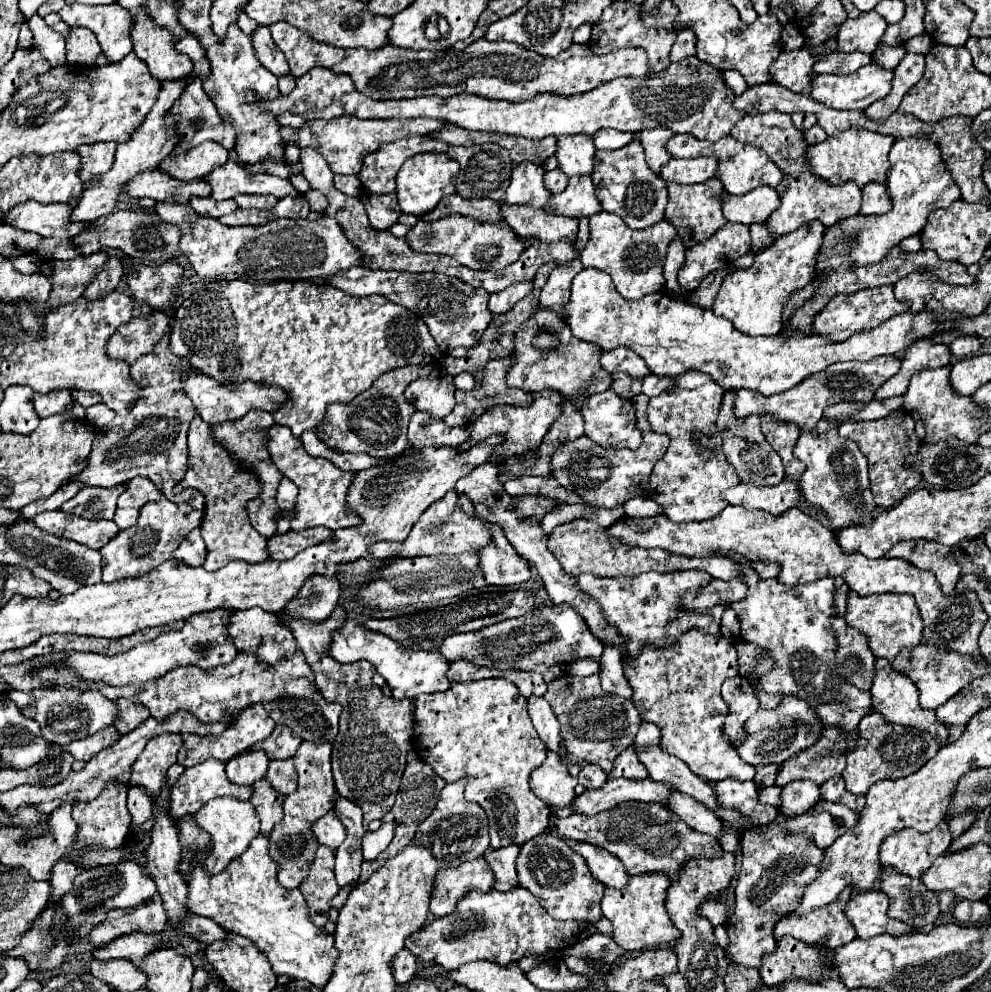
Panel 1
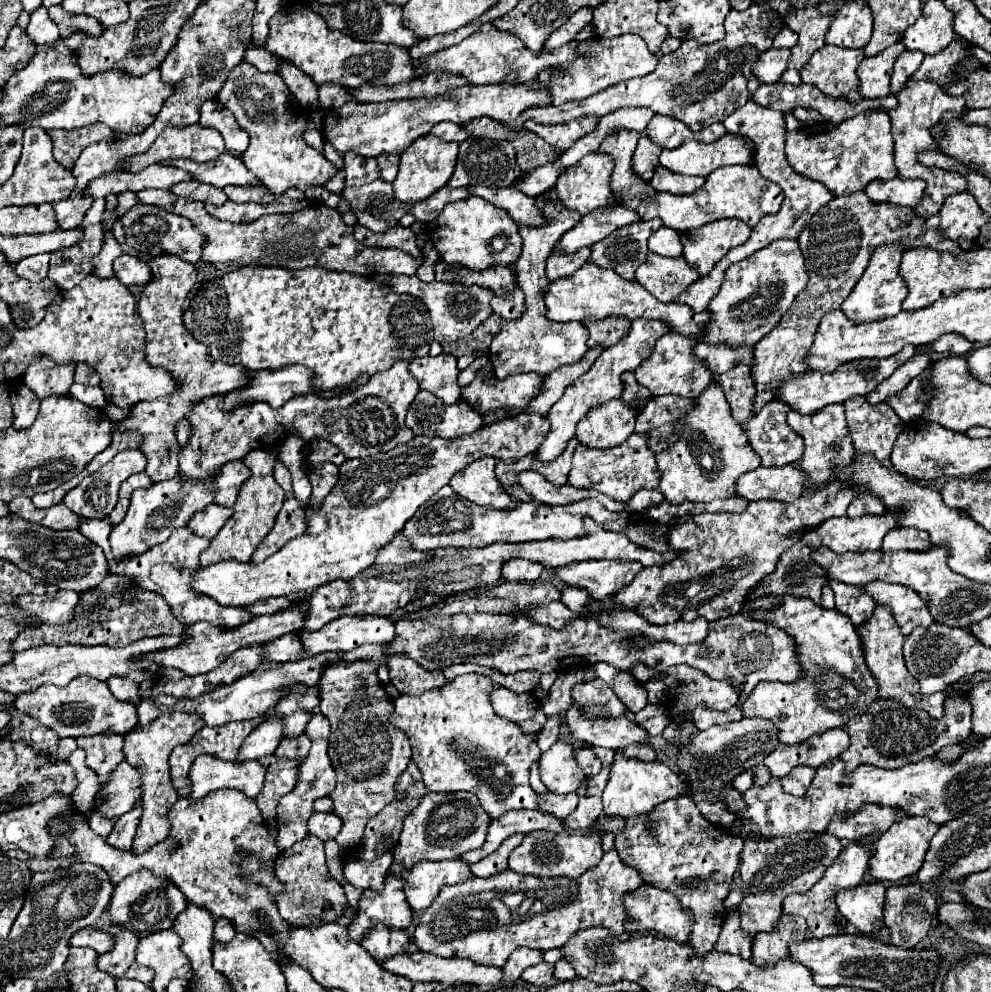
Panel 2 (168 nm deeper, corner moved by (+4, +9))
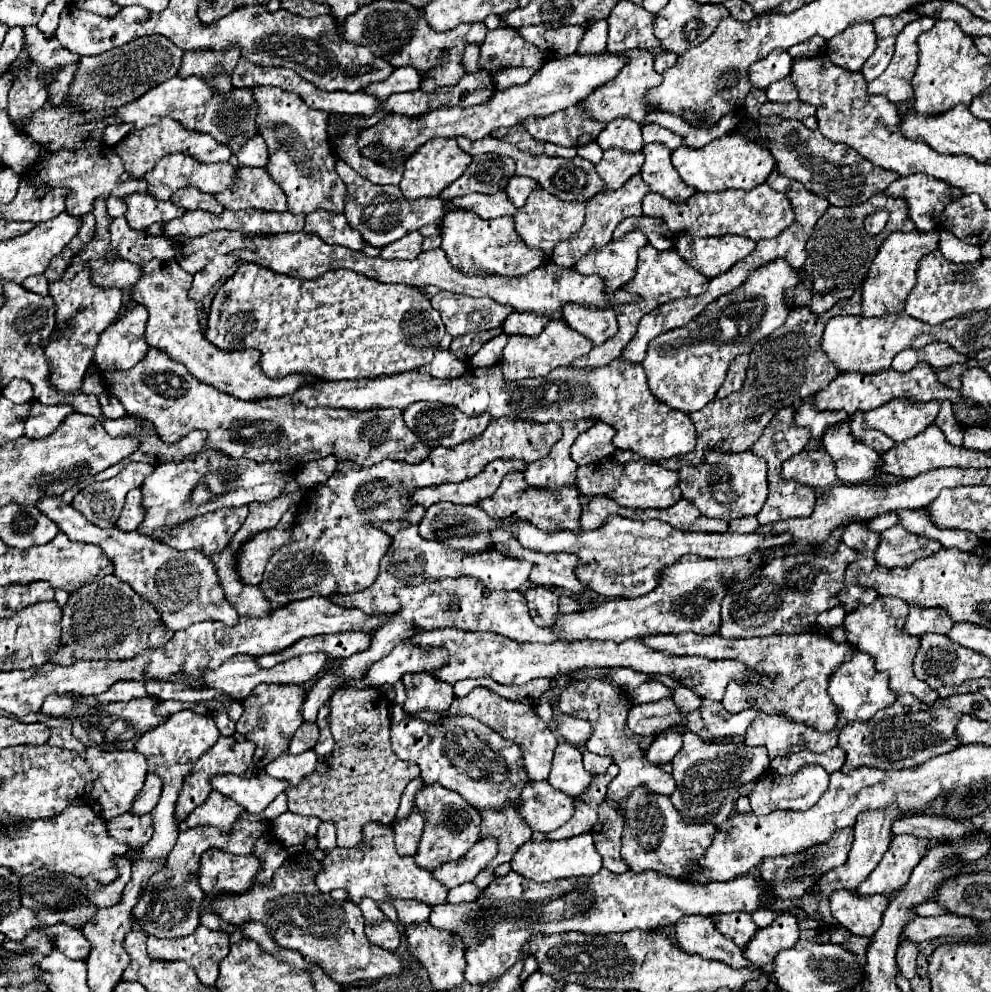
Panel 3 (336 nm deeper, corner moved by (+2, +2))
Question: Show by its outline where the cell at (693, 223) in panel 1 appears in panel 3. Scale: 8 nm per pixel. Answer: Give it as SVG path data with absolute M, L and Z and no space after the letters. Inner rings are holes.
M646 144L642 152L646 160L640 174L652 192L662 194L672 202L684 202L696 192L680 180L676 168L670 162L670 152L664 148L664 144Z

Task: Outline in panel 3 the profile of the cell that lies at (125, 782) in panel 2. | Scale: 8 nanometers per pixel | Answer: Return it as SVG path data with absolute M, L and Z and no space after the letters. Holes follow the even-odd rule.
M148 774L148 776L146 776L146 782L144 782L144 788L138 792L138 796L136 796L136 800L134 800L130 812L132 812L132 814L138 814L138 816L140 816L140 814L148 814L148 812L156 806L156 802L158 802L160 788L162 788L160 778Z

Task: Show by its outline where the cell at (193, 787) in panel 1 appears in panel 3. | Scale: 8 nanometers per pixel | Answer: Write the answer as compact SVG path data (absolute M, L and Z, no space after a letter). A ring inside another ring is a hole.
M248 768L244 774L212 776L210 786L214 792L238 802L250 814L260 814L280 792L288 788L288 782L268 776L260 768Z

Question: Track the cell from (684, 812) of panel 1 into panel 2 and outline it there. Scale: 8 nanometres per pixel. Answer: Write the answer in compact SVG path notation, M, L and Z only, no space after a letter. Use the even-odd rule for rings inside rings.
M614 757L614 765L610 771L610 779L606 783L602 803L604 803L604 813L614 815L614 817L634 817L640 813L646 813L660 805L666 799L686 795L686 783L680 781L680 777L664 763L654 761L654 763L644 763L634 757Z

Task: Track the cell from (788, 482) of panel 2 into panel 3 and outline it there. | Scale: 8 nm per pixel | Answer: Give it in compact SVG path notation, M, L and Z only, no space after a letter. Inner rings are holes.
M824 448L800 452L782 464L782 480L798 480L810 488L828 488L836 482L832 458Z

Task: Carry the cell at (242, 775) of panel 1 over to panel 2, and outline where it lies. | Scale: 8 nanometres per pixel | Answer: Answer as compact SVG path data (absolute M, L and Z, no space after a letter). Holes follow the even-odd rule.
M268 713L266 719L244 741L238 753L238 761L262 759L274 753L278 741L282 741L282 717L278 717L278 713Z

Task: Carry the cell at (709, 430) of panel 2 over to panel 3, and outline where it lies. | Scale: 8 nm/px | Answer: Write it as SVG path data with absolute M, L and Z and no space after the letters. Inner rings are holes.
M706 450L698 464L690 464L688 468L678 470L682 498L690 500L704 516L708 518L740 518L758 514L768 496L768 480L766 480L766 464L760 456L754 456L750 450L746 452L716 452Z

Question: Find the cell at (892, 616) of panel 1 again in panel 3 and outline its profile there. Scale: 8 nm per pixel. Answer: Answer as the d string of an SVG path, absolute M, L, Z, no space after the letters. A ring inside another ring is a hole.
M910 604L910 612L906 616L904 628L912 636L922 636L926 632L944 634L952 628L952 622L942 608L922 608L922 606Z

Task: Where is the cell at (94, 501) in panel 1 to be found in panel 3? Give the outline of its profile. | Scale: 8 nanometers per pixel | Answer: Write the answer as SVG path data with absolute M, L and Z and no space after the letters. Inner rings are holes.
M128 462L114 478L104 482L94 482L82 488L74 496L72 506L78 512L82 512L88 518L88 522L92 522L94 526L110 528L116 524L120 516L128 490L142 486L144 478L152 472L154 472L154 466L150 464Z

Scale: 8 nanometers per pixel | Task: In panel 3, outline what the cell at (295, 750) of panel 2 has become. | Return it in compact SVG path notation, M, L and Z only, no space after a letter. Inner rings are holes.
M302 724L302 726L294 732L294 736L292 736L288 752L292 752L292 754L302 754L302 752L306 752L306 750L312 750L314 744L316 744L316 740L318 740L318 728L316 728L316 724Z

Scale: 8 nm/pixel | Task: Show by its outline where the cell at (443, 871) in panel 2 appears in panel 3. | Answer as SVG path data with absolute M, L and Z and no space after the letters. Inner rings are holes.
M368 824L368 828L364 828L364 840L356 848L334 848L332 854L322 860L322 870L316 876L316 886L320 888L320 892L342 888L348 892L348 898L352 902L360 900L362 896L384 902L384 896L390 894L394 898L418 900L426 906L438 906L444 904L448 896L448 888L440 880L436 880L432 872L418 868L414 858L400 856L396 852L392 826L380 824Z

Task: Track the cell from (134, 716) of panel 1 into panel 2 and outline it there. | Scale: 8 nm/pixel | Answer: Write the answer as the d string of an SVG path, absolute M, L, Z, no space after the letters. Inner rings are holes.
M110 677L106 681L108 689L112 691L112 695L120 701L132 701L132 703L138 703L138 689L140 689L140 683L136 681L126 681L126 677Z

